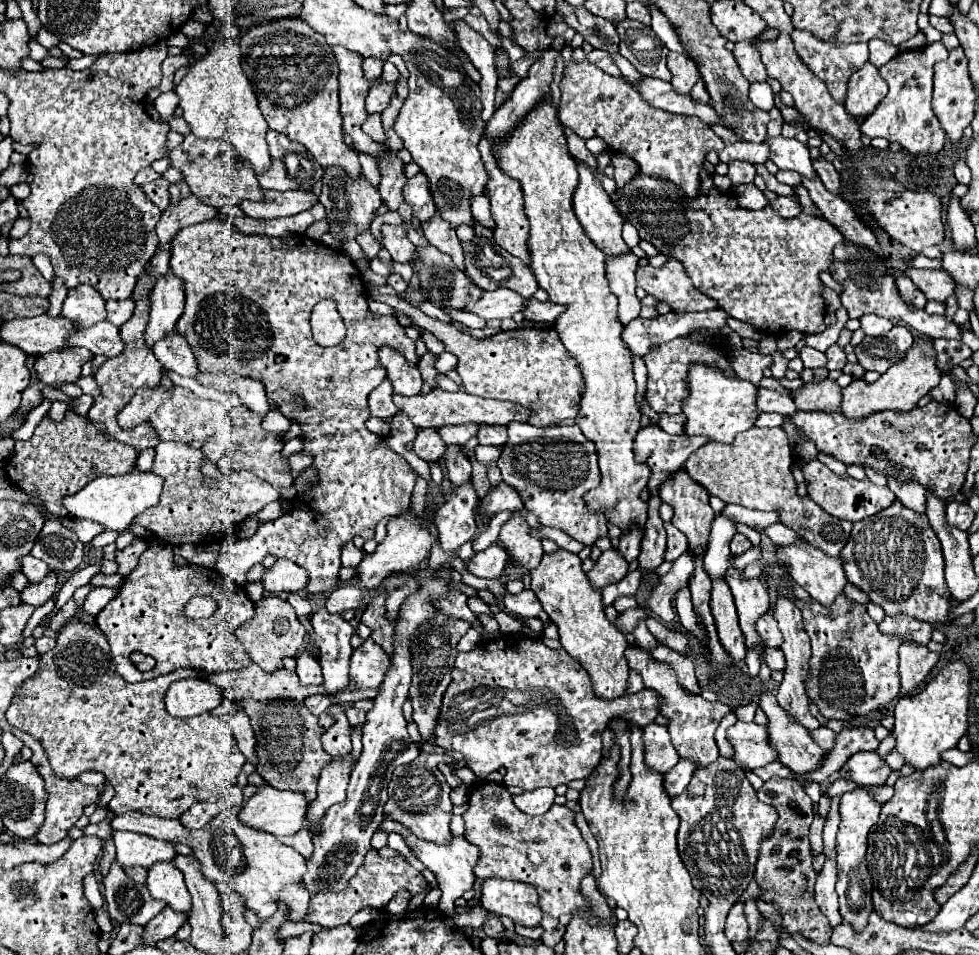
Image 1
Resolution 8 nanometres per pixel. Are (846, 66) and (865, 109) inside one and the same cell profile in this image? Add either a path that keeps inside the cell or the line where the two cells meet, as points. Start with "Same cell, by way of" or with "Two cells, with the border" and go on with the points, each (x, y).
Two cells, with the border (844, 103), (850, 78), (869, 61)

